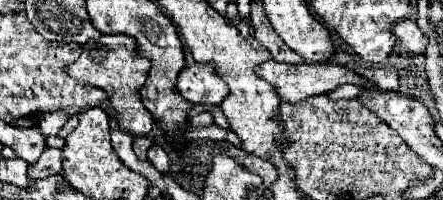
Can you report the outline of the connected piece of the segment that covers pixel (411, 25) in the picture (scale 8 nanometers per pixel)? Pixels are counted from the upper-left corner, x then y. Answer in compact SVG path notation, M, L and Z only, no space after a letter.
M400 20L394 26L394 34L400 38L400 42L406 46L408 52L412 54L422 54L426 50L426 36L422 34L422 30L418 28L416 20Z

